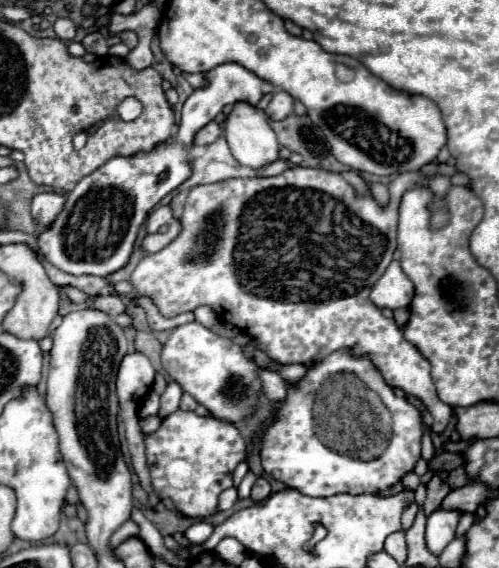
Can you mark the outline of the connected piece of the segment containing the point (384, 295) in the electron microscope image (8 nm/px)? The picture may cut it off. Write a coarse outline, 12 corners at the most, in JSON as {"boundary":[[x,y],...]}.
{"boundary":[[396,260],[370,292],[378,308],[404,308],[414,286]]}

